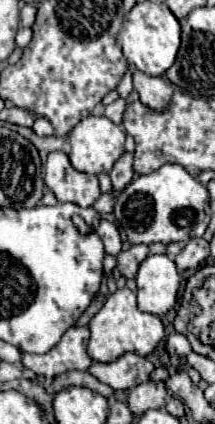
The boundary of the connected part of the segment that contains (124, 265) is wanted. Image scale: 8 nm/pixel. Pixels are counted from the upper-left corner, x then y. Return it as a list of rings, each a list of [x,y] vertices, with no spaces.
[[[131,245],[127,251],[121,251],[117,255],[117,269],[121,275],[125,275],[127,279],[135,279],[139,263],[147,257],[149,249],[147,245]]]

